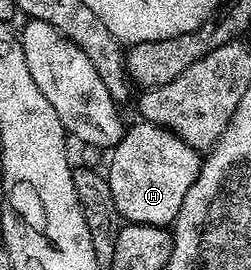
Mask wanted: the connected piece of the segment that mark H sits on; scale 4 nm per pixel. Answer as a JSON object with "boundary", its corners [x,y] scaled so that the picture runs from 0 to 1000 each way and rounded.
{"boundary":[[[546,448],[502,481],[494,515],[438,563],[422,670],[486,815],[538,830],[665,841],[701,815],[713,767],[801,630],[797,563],[689,489],[594,448]]]}

